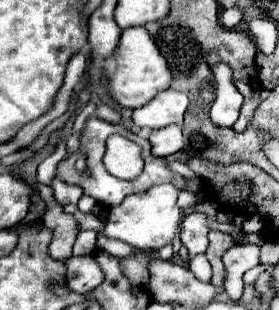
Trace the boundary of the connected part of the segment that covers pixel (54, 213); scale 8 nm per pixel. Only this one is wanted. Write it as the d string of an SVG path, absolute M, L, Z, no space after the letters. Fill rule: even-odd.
M42 185L42 189L36 189L40 193L40 197L46 203L46 213L44 213L44 225L52 231L52 241L48 245L48 253L54 259L68 259L72 257L72 245L78 237L80 223L76 221L74 215L66 215L62 211L62 207L52 201L52 189L48 185Z

